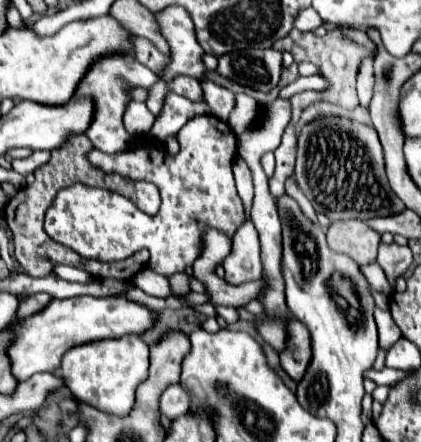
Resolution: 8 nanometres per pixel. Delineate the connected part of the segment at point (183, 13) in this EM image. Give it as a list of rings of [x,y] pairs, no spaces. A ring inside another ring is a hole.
[[[168,6],[154,14],[158,28],[166,42],[170,44],[170,62],[166,70],[158,76],[162,82],[170,82],[178,74],[204,80],[208,68],[204,66],[204,50],[196,40],[196,30],[192,18],[186,8],[182,6]]]

